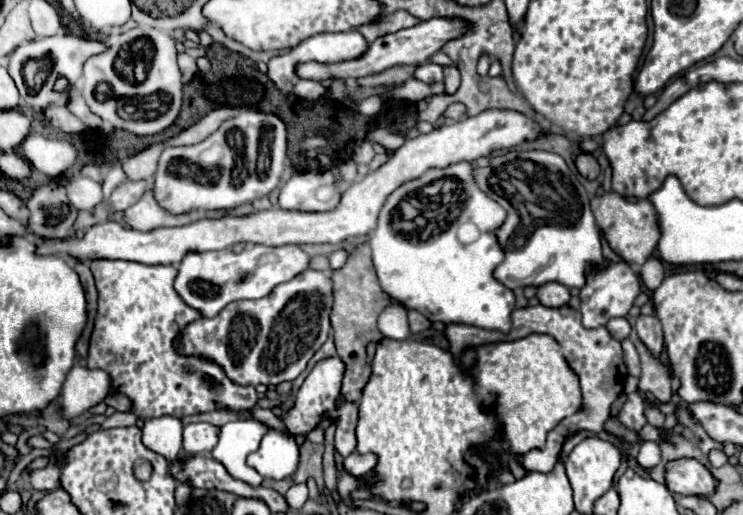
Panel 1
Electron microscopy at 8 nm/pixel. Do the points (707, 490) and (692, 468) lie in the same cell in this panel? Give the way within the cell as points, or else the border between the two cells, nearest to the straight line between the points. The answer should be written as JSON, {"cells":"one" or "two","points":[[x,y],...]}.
{"cells":"one","points":[[695,490]]}

